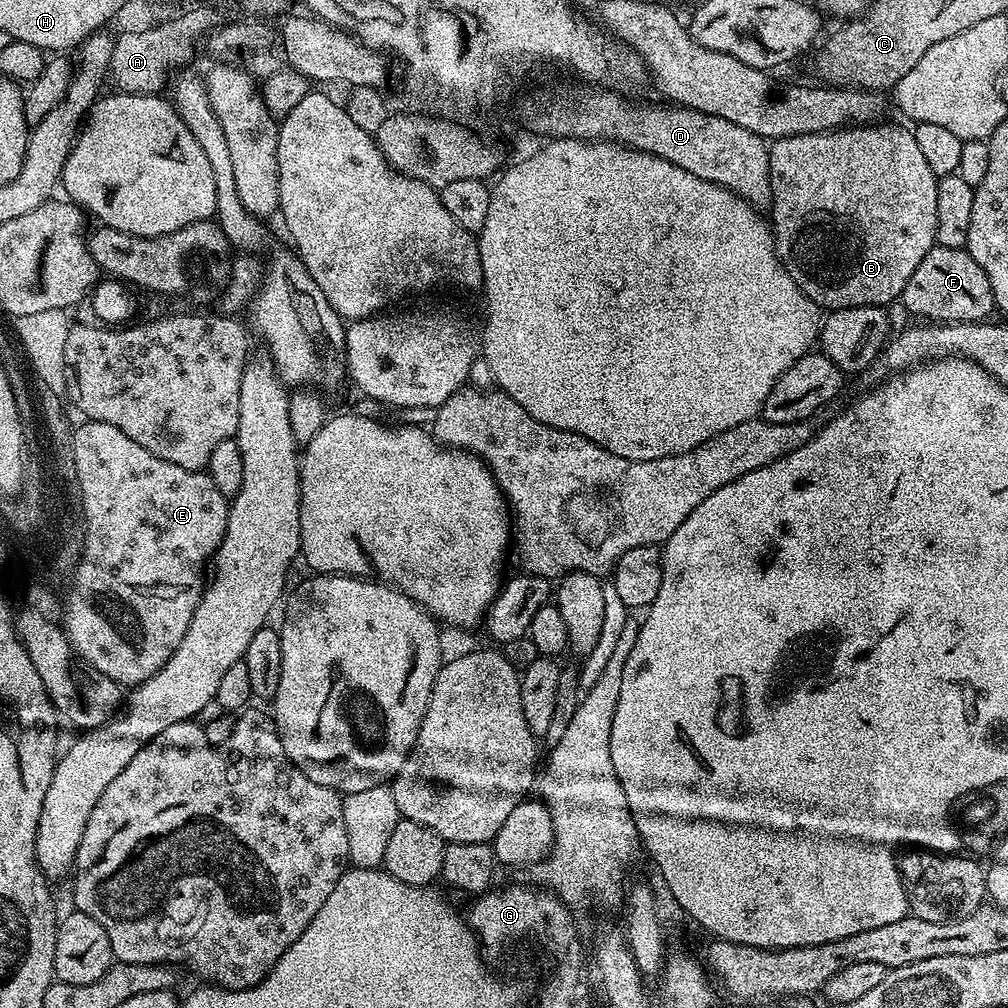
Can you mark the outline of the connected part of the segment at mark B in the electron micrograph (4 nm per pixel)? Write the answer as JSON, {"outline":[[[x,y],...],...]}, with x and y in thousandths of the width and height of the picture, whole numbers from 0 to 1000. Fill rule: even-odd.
{"outline":[[[854,123],[852,125],[838,125],[827,127],[823,131],[805,131],[791,135],[778,135],[775,139],[768,139],[762,143],[764,157],[764,225],[770,243],[770,253],[778,262],[778,267],[792,280],[792,284],[815,308],[831,306],[850,306],[851,304],[880,304],[883,299],[891,298],[899,280],[903,280],[903,272],[907,272],[911,260],[919,256],[924,246],[928,246],[929,225],[931,224],[931,176],[923,169],[919,157],[909,140],[908,130],[904,126],[892,127],[889,123]]]}

